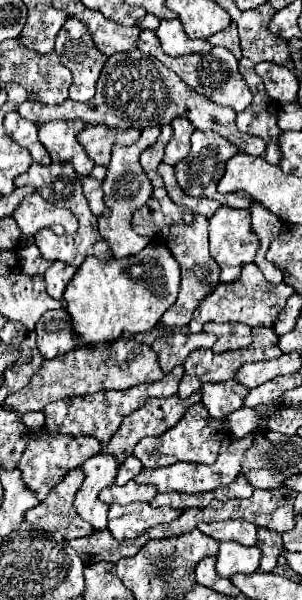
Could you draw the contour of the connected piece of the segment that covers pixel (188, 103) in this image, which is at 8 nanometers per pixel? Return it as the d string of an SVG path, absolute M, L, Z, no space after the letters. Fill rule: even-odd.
M139 49L129 53L115 53L107 59L93 99L79 103L67 99L63 105L41 105L35 101L25 101L19 107L19 115L23 119L33 121L35 125L43 125L47 121L83 121L87 125L105 125L105 127L121 127L121 129L145 129L145 127L161 127L169 125L175 117L187 117L195 129L199 131L215 131L221 137L229 139L237 145L239 151L261 157L265 153L265 143L259 137L241 135L235 127L235 111L229 107L215 105L207 97L193 91L187 83L183 83L171 69L167 69L159 59L143 55Z

